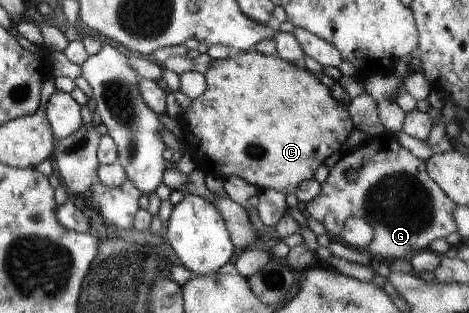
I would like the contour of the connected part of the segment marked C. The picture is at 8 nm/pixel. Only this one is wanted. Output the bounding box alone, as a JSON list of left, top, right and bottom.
[178,51,355,195]

